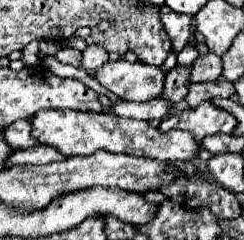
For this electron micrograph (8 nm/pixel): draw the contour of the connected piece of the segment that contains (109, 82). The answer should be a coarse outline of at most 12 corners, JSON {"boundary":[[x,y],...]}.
{"boundary":[[117,60],[97,80],[121,100],[161,96],[159,66]]}

